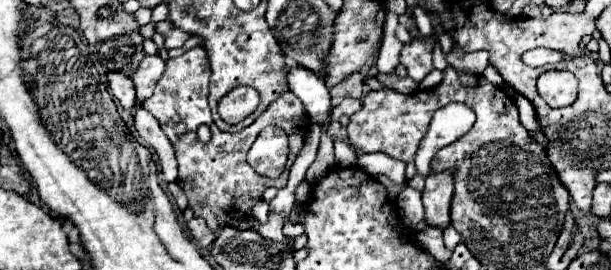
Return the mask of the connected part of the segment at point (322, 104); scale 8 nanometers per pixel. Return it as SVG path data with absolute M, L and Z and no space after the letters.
M293 66L285 68L285 80L293 94L305 104L305 112L311 116L311 122L321 124L331 116L331 94L321 76L305 66Z

